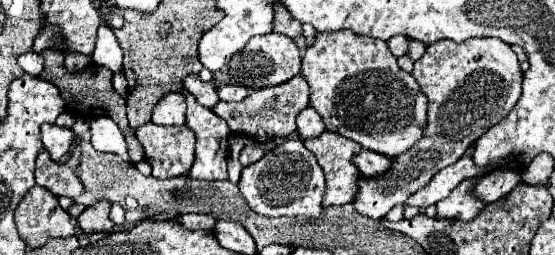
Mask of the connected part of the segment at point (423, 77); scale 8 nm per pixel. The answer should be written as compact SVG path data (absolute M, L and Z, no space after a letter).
M471 38L461 44L439 40L429 44L411 74L429 100L427 126L423 138L393 158L385 174L373 178L363 176L363 180L359 180L353 208L367 218L385 218L391 208L405 204L407 198L427 186L439 170L455 164L479 136L499 124L521 96L523 72L519 60L511 46L499 38Z

